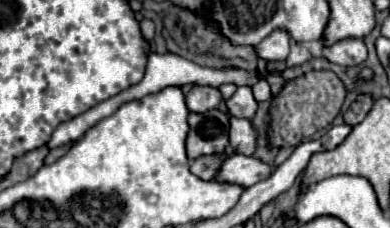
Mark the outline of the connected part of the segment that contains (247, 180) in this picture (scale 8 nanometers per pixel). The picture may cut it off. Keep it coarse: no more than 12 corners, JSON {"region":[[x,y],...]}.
{"region":[[233,155],[217,179],[251,187],[273,173],[257,157]]}

